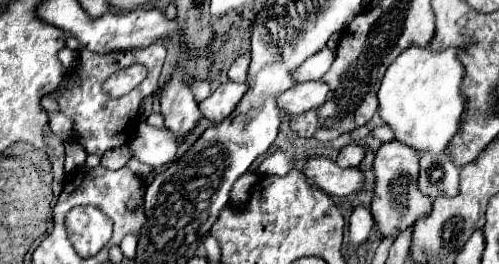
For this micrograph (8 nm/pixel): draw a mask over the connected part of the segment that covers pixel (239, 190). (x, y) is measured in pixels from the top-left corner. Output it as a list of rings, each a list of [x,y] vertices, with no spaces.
[[[244,174],[242,178],[236,180],[236,184],[232,186],[232,192],[230,192],[230,202],[234,204],[240,204],[248,198],[248,192],[252,188],[252,184],[256,182],[256,174]]]

